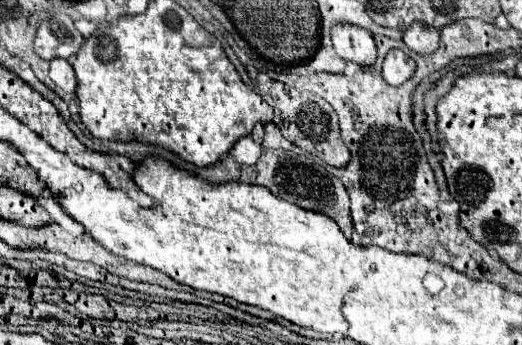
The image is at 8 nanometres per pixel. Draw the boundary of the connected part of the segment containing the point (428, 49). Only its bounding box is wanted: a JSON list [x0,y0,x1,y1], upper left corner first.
[402,24,440,54]

